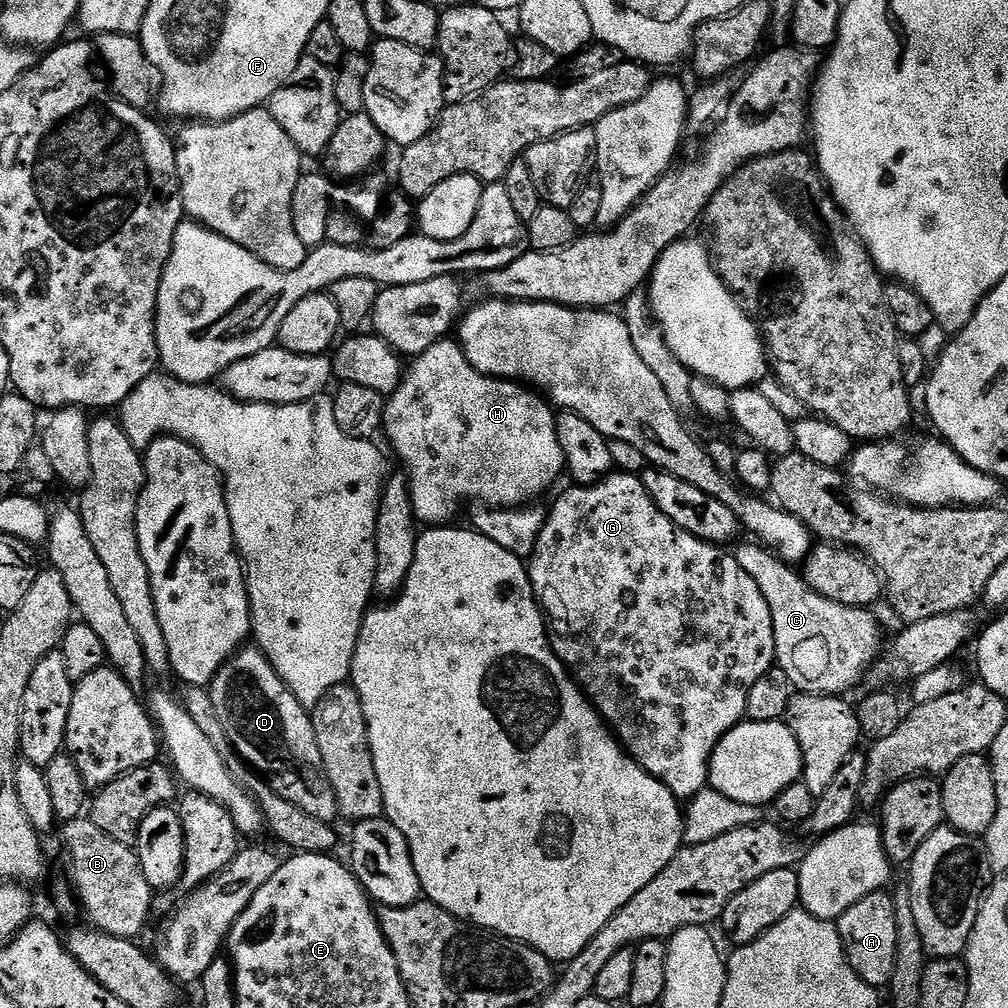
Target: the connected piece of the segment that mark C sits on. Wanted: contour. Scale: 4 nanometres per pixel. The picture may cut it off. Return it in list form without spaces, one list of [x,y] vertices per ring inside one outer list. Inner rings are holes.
[[[759,542],[735,545],[734,562],[754,578],[758,590],[762,590],[762,598],[772,611],[774,622],[774,646],[776,647],[776,664],[786,670],[786,678],[790,678],[793,689],[800,692],[817,692],[820,696],[839,696],[848,693],[856,683],[865,679],[866,673],[876,663],[882,652],[880,644],[880,624],[867,608],[851,608],[838,602],[830,602],[820,592],[814,592],[804,581],[803,575],[793,565],[784,563],[775,552]]]

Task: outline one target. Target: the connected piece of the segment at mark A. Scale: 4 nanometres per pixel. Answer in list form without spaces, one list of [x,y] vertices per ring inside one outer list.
[[[881,890],[866,894],[866,898],[854,902],[854,906],[850,906],[850,910],[846,910],[846,914],[835,921],[835,926],[842,938],[842,950],[854,974],[858,974],[858,978],[862,978],[862,982],[871,988],[887,989],[897,953],[897,919],[893,893]]]

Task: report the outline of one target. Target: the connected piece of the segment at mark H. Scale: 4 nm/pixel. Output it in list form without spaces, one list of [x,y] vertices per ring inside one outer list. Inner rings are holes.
[[[452,338],[439,340],[437,344],[430,347],[422,355],[415,357],[415,360],[408,371],[405,371],[396,388],[387,402],[384,410],[384,434],[387,434],[395,452],[402,460],[410,490],[413,512],[419,523],[426,526],[440,526],[449,523],[449,520],[458,508],[460,502],[466,500],[478,500],[494,506],[518,506],[524,504],[546,491],[552,482],[565,471],[564,455],[558,444],[557,424],[553,407],[539,394],[515,381],[500,380],[493,376],[486,376],[470,366],[465,352],[460,348],[459,343]]]

